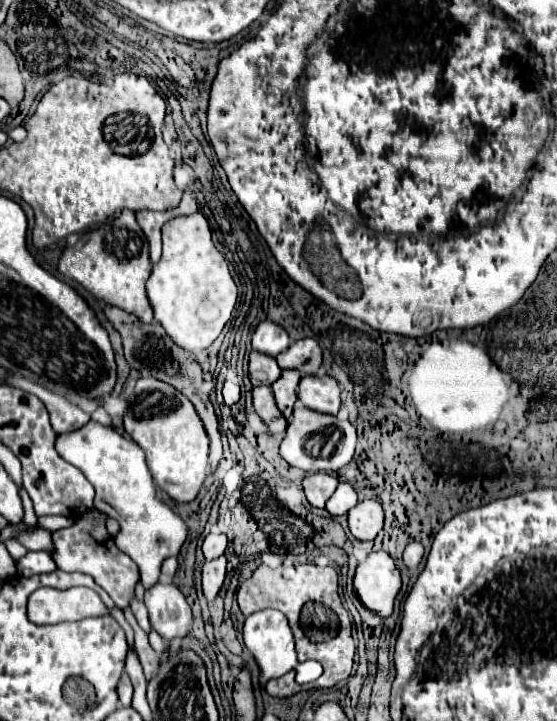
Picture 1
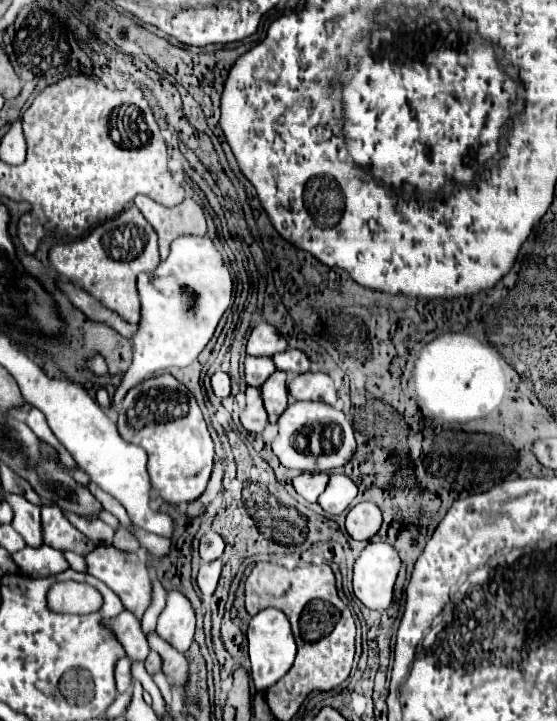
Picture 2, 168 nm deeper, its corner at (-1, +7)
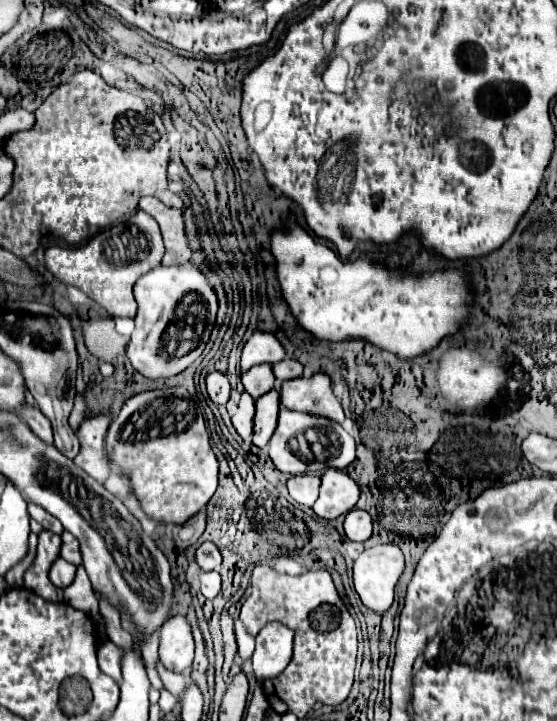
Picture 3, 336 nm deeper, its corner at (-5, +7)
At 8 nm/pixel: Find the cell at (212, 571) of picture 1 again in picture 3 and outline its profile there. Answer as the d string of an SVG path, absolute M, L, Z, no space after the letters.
M206 572L200 576L200 592L206 600L214 600L220 592L220 574L218 572Z

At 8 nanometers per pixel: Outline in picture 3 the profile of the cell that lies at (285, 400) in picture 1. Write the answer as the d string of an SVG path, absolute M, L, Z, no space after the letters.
M270 390L268 394L264 394L264 398L256 400L254 434L252 434L252 444L254 446L264 448L268 444L268 438L272 436L272 430L276 430L278 406L280 406L280 394L276 390Z

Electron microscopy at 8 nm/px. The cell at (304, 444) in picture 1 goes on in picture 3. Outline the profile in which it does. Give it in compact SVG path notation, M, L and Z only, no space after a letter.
M280 406L278 426L268 442L268 456L272 458L274 466L286 474L304 474L316 464L316 470L324 468L346 468L354 458L356 446L354 438L336 422L328 422L326 418L312 418L304 412L294 412Z

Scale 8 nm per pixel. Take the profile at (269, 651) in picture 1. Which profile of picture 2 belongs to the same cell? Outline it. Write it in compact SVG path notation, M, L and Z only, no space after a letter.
M266 608L266 610L260 610L256 616L252 616L246 634L248 634L250 662L252 662L250 676L256 684L256 690L264 692L272 684L276 684L290 670L290 666L294 664L296 642L294 642L292 630L290 630L290 622L288 622L286 614L280 612L278 608Z

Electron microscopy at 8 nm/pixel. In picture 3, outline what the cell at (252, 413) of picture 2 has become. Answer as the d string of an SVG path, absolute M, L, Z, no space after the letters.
M242 392L238 408L232 414L232 426L244 442L250 442L252 438L252 410L254 410L254 398L248 392Z

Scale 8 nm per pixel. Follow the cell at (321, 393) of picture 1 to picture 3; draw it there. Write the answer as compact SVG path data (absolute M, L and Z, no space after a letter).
M314 374L310 378L292 378L280 386L280 404L288 410L306 412L312 416L328 418L342 424L344 412L340 400L332 394L330 378L326 374Z

